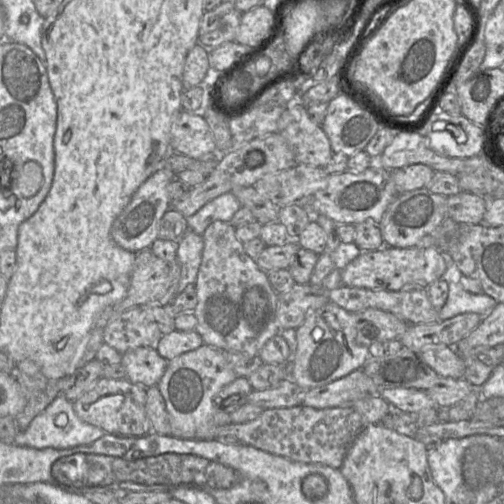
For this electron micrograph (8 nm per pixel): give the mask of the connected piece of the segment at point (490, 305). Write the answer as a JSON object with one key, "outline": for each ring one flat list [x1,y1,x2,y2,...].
{"outline":[[450,281,448,288,446,303,440,310,441,321,464,313,476,313,484,317,498,304,484,293,472,294,466,291,459,281]]}

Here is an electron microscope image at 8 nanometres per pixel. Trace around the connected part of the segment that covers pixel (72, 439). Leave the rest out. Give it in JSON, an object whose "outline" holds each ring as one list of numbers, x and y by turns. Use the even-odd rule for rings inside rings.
{"outline":[[60,394,33,418,25,430,17,432,14,443,36,449,68,449,90,444,105,433,103,429,81,420,74,410,73,402],[59,414,68,417,65,427,58,427,54,423]]}

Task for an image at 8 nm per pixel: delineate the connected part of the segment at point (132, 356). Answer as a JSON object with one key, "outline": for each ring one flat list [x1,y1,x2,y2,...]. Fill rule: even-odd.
{"outline":[[138,347,122,354,121,364,132,383,149,388,156,386,165,373,168,361,155,347]]}

